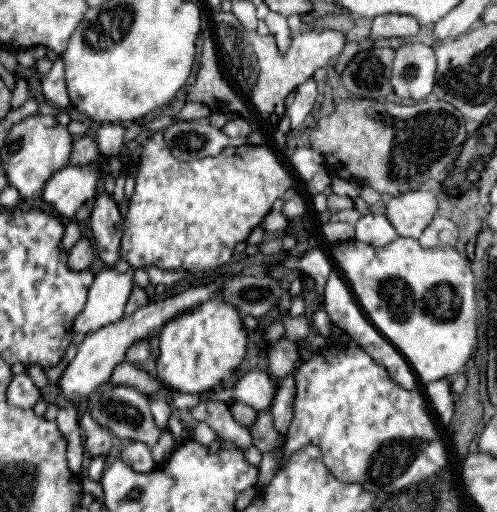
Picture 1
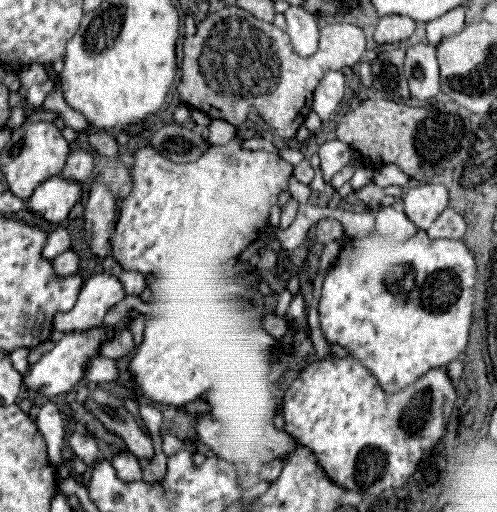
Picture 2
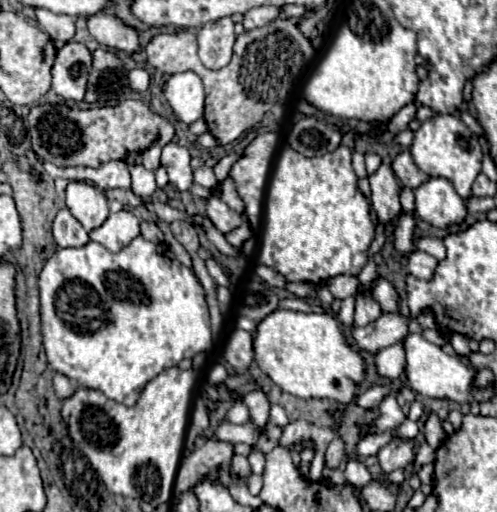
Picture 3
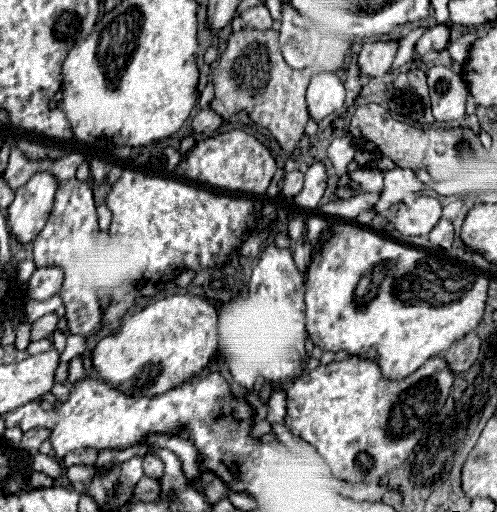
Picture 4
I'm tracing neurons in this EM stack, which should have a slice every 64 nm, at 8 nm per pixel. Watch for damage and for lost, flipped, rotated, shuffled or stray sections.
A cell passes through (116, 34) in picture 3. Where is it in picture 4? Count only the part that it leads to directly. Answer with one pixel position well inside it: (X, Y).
(377, 58)

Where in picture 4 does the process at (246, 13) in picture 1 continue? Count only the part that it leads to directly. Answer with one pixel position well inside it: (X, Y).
(259, 17)

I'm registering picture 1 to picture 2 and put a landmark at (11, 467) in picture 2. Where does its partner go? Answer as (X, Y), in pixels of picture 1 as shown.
(25, 481)

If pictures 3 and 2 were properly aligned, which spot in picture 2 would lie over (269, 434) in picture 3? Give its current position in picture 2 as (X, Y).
(220, 441)

